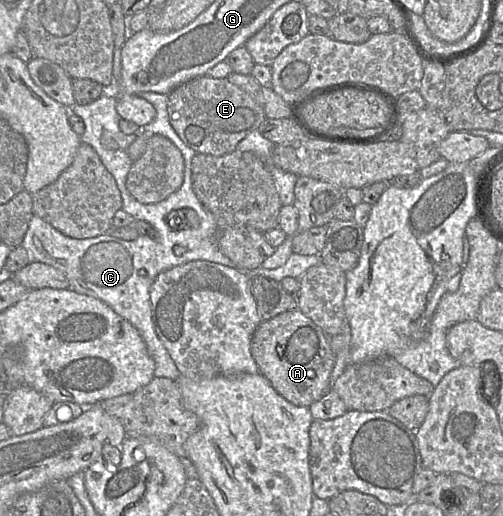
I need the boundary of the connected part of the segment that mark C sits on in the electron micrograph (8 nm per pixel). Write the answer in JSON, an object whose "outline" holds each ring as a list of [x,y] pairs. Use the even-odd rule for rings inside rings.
{"outline":[[[33,215],[21,246],[30,254],[31,262],[45,263],[62,272],[68,279],[69,289],[101,300],[130,322],[154,360],[154,377],[177,380],[181,374],[154,329],[150,287],[160,273],[184,262],[173,250],[174,241],[171,238],[178,235],[175,232],[168,234],[152,220],[143,221],[152,226],[154,237],[139,235],[135,240],[123,240],[104,233],[96,237],[76,239],[65,236],[39,216]],[[140,269],[147,271],[146,276],[140,276]]]}

